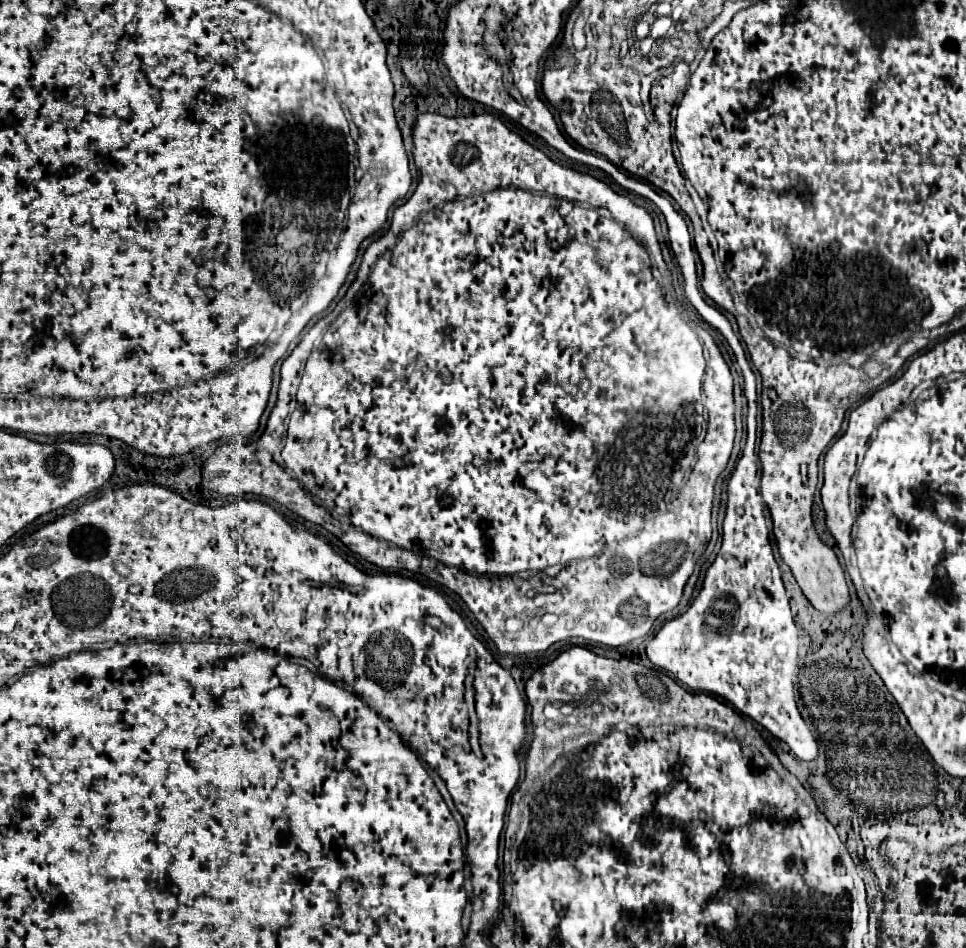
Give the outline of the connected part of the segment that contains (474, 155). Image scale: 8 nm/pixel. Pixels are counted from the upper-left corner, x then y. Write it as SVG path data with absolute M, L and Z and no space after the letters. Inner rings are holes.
M427 112L427 114L419 114L419 116L417 116L417 122L415 122L415 130L413 130L413 140L415 140L415 150L413 150L413 158L415 158L415 166L417 166L417 170L419 170L419 184L417 184L417 190L415 190L415 194L413 194L413 196L411 196L411 198L409 198L409 200L407 200L407 202L405 202L405 204L403 204L403 206L399 206L399 208L397 208L397 210L395 210L395 214L393 214L393 222L391 222L391 228L389 228L389 232L387 232L387 234L385 234L385 236L381 236L381 238L379 238L379 240L377 240L377 242L373 242L373 244L371 244L371 246L369 246L369 248L367 248L367 252L365 252L365 256L363 256L363 262L361 262L361 268L359 268L359 274L357 274L357 280L355 280L355 282L353 282L353 284L351 284L351 286L349 286L349 290L347 290L347 294L345 294L345 296L343 296L343 300L341 300L341 302L339 302L339 304L337 304L337 308L335 308L335 310L333 310L333 312L341 312L341 314L343 314L343 312L345 312L345 328L343 328L343 330L345 330L345 346L343 346L343 344L339 344L339 342L337 342L337 338L339 338L339 336L341 336L341 332L339 332L339 330L341 330L341 328L337 328L337 320L335 320L335 322L333 322L333 324L331 324L331 326L329 326L329 334L335 334L335 336L329 336L329 338L331 338L331 340L327 340L327 344L323 344L323 336L327 336L327 332L323 332L323 328L317 328L317 324L315 324L315 326L313 326L313 328L311 328L311 330L309 330L309 332L307 332L307 334L305 334L305 336L303 336L303 340L301 340L301 344L299 344L299 346L297 346L297 348L295 348L295 350L297 350L297 354L299 354L299 356L297 356L297 360L299 360L299 358L303 358L303 360L305 360L305 358L307 358L307 356L309 356L309 358L307 358L307 362L305 362L305 372L303 372L303 376L301 376L301 386L299 386L299 390L297 390L297 410L295 410L295 412L293 412L293 416L291 416L291 420L289 420L289 430L287 430L287 440L285 440L285 448L283 448L283 452L281 452L281 456L283 456L283 462L285 462L285 468L287 468L287 470L289 470L289 472L293 472L293 476L295 476L295 478L297 478L297 480L291 480L291 476L287 476L287 472L285 472L285 468L283 468L283 466L281 466L281 464L277 464L277 462L275 462L275 456L273 456L273 454L275 454L275 450L277 450L277 448L279 448L279 446L271 446L271 442L267 442L267 436L261 436L261 438L259 438L259 440L257 440L257 442L251 442L251 444L241 444L241 442L239 442L239 444L237 444L237 442L235 442L235 440L229 440L229 442L225 442L225 444L223 444L223 446L219 446L219 448L217 448L217 450L215 450L215 454L213 454L213 456L211 456L211 458L207 458L207 460L205 460L205 464L203 464L203 486L205 486L205 488L207 488L207 490L213 490L213 492L217 492L217 494L225 494L225 496L241 496L241 494L257 494L257 492L259 492L259 490L263 490L263 496L267 496L267 498L271 498L271 500L275 500L275 502L279 502L279 504L281 504L281 506L285 506L285 508L289 508L289 510L293 510L293 512L295 512L295 514L297 514L297 516L301 516L301 518L305 518L305 520L309 520L309 522L315 522L315 524L319 524L319 526L323 526L323 528L327 528L327 530L329 530L329 532L331 532L331 534L335 534L335 536L337 536L337 538L339 538L339 540L341 540L341 542L343 542L343 544L347 544L347 546L349 546L349 548L351 548L351 550L353 550L353 552L357 552L357 554L359 554L359 556L363 556L363 558L365 558L365 560L369 560L369 562L371 562L371 564L375 564L375 566L381 566L381 568L405 568L405 570L411 570L411 572L421 572L421 574L425 574L425 576L427 576L427 578L431 578L431 580L435 580L435 582L439 582L439 584L443 584L443 586L447 586L447 588L449 588L449 590L453 590L453 592L457 592L457 594L459 594L459 596L461 596L461 598L463 598L463 600L465 600L465 602L467 602L467 606L469 606L469 608L471 608L471 612L473 612L473 614L475 614L475 618L477 618L477 620L479 620L479 624L481 624L481 626L483 626L483 628L485 628L485 632L487 632L487 634L489 634L489 638L491 638L491 640L493 640L493 642L495 642L495 646L497 646L497 648L499 648L499 652L503 652L503 654L531 654L531 652L545 652L545 650L547 650L547 648L549 648L549 646L553 646L553 644L555 644L555 642L559 642L559 640L567 640L567 638L585 638L585 640L591 640L591 642L599 642L599 644L605 644L605 646L611 646L611 648L617 648L617 646L623 646L623 644L629 644L629 642L633 642L633 640L637 640L637 638L643 638L643 636L647 636L647 634L649 634L649 630L651 630L651 626L653 626L653 622L655 622L655 620L657 620L657 618L659 618L659 616L661 616L661 614L665 614L665 612L671 612L671 610L673 610L673 608L675 608L675 606L677 606L677 604L679 604L679 600L681 600L681 596L683 596L683 588L685 588L685 584L687 584L687 580L689 580L689 576L691 576L691 574L693 574L693 570L695 570L695 562L697 562L697 560L695 560L695 554L703 554L703 552L705 552L705 548L707 548L707 544L709 544L709 540L711 540L711 510L713 510L713 496L715 496L715 482L717 482L717 478L719 478L719 476L721 476L721 472L723 472L723 470L725 470L725 466L727 466L727 462L729 462L729 456L731 456L731 448L733 448L733 436L735 436L735 420L733 420L733 412L735 412L735 406L733 406L733 378L731 378L731 372L729 372L729 366L727 366L727 364L725 364L725 360L723 360L723 356L721 356L721 352L719 352L719 348L717 348L717 344L715 344L715 342L713 342L713 338L711 338L711 335L710 335L710 334L709 334L709 333L708 333L708 331L707 331L707 330L706 330L706 329L704 329L704 328L703 328L703 327L702 327L702 326L701 326L701 325L699 325L699 324L697 324L697 323L695 323L695 322L694 322L694 321L693 321L693 320L691 320L691 319L690 319L690 317L689 317L689 315L688 315L688 313L687 313L687 311L686 311L686 309L685 309L685 308L684 308L684 307L683 307L683 305L682 305L682 303L681 303L681 302L680 302L680 301L679 301L679 300L678 300L678 299L677 299L677 298L676 298L676 294L675 294L675 291L674 291L674 288L673 288L673 285L672 285L672 276L671 276L671 272L669 272L669 268L667 268L667 264L665 264L665 261L664 261L664 258L663 258L663 255L662 255L662 251L661 251L661 248L660 248L660 245L659 245L659 242L658 242L658 240L657 240L657 236L656 236L656 232L655 232L655 227L654 227L654 222L653 222L653 218L651 218L651 216L649 216L649 212L647 212L647 210L645 210L645 208L641 208L641 206L635 206L635 204L633 204L633 202L631 202L631 200L629 200L629 198L627 198L627 196L619 196L619 194L617 194L617 192L613 192L613 190L611 190L611 188L609 188L609 186L607 186L607 184L605 184L605 182L601 182L601 180L597 180L597 178L594 178L594 177L593 177L593 176L591 176L591 175L589 175L589 174L587 174L587 173L583 173L583 172L577 172L577 170L573 170L573 169L571 169L571 168L567 168L567 167L563 167L563 166L561 166L561 165L559 165L559 164L557 164L557 163L555 163L555 162L553 162L553 160L549 160L549 158L547 158L547 156L545 156L545 154L543 154L543 152L539 152L539 150L537 150L537 148L533 148L533 146L531 146L531 144L527 144L527 142L525 142L525 140L523 140L523 138L521 138L521 136L517 136L517 134L515 134L515 132L511 132L511 130L509 130L509 128L507 128L507 126L505 126L505 124L503 124L503 122L501 122L501 120L499 120L499 118L495 118L495 116L493 116L493 114L479 114L479 116L461 116L461 118L447 118L447 116L439 116L439 114L429 114L429 112ZM597 208L605 208L605 210L609 210L609 214L611 214L611 216L609 216L609 218L607 218L607 216L601 216L601 214L599 214L599 212L597 212ZM311 494L313 494L313 496L317 496L317 498L319 498L319 500L321 500L321 502L313 502L313 496L311 496ZM325 508L327 508L327 510L329 510L329 512L331 512L331 514L333 514L333 516L335 516L335 518L337 518L337 516L339 516L339 518L343 518L343 520L349 520L349 522L351 522L351 524L353 524L353 526L345 526L345 524L341 524L341 522L339 522L339 520L335 520L335 518L333 518L333 516L331 516L331 514L329 514L329 512L327 512L327 510L325 510ZM558 564L561 564L561 565L562 565L562 566L563 566L563 570L561 570L561 572L559 572L559 574L557 574L557 582L559 582L559 586L563 586L563 588L565 588L565 592L563 592L563 600L561 600L561 602L559 602L559 604L549 604L549 606L545 606L545 614L543 614L543 616L533 616L533 612L527 612L527 604L533 604L533 602L529 602L529 598L527 598L527 592L529 592L529 582L527 582L527 584L525 584L525 586L523 586L523 588L521 588L521 580L519 580L519 578L522 578L522 579L528 579L528 578L530 578L530 577L532 577L532 576L533 576L533 575L534 575L534 572L533 572L533 571L523 571L523 570L537 570L537 572L539 572L539 571L544 571L544 570L545 570L545 569L547 569L547 568L549 568L549 567L551 567L551 566L555 566L555 565L558 565ZM513 616L517 616L517 618L521 618L521 616L527 616L527 618L523 618L523 628L521 628L521 630L519 630L519 632L517 632L517 634L509 634L509 632L507 632L507 628L505 628L505 622L507 622L507 620L509 620L509 618L513 618Z

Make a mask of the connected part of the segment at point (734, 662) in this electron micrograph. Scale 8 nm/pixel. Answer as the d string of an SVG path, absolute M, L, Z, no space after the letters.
M615 164L609 166L609 176L613 176L617 184L623 182L625 190L655 202L657 208L665 214L671 250L675 252L685 278L685 296L697 308L701 318L707 324L715 326L727 338L743 372L743 394L747 396L747 444L729 478L727 514L723 520L723 546L715 562L709 566L703 580L703 588L693 600L691 608L679 618L665 622L665 626L647 644L647 656L657 668L671 672L683 686L727 700L733 708L753 718L779 740L787 742L787 746L795 752L797 758L809 762L817 758L819 750L817 740L813 738L809 726L797 710L793 694L799 632L793 622L781 572L773 556L773 548L769 542L769 518L765 516L765 504L759 492L759 458L755 454L756 376L745 358L745 350L739 338L735 336L729 320L715 306L707 304L699 290L695 252L691 246L687 222L673 208L673 204L665 200L659 192L655 192L649 184L631 178L619 170L621 168L615 168Z

